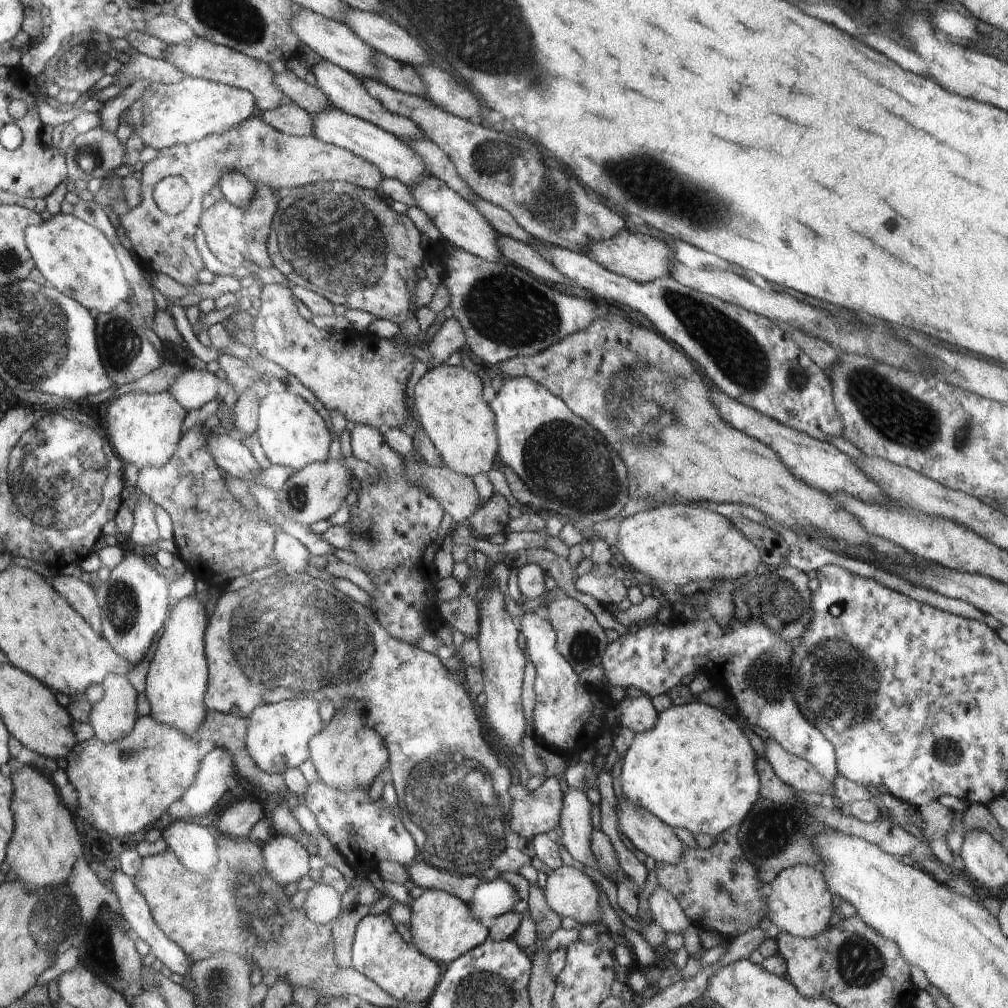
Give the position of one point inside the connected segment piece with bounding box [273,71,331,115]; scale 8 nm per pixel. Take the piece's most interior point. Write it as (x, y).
(307, 97)

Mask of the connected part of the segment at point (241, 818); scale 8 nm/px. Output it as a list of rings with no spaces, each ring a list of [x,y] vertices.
[[[249,799],[240,800],[222,814],[222,830],[242,841],[249,837],[255,824],[267,816],[263,804]]]

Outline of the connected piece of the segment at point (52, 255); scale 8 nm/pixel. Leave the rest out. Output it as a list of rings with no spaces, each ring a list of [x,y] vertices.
[[[60,211],[40,226],[30,227],[30,230],[26,231],[26,242],[38,270],[44,275],[47,282],[54,288],[62,290],[62,294],[81,303],[86,310],[94,310],[95,313],[108,313],[117,309],[122,300],[128,298],[126,296],[126,278],[124,278],[122,266],[114,254],[113,244],[97,227],[89,226],[88,223],[78,219],[76,215],[64,214]]]

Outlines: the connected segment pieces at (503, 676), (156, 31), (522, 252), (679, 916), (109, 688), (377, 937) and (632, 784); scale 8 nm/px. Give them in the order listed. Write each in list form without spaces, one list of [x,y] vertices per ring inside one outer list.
[[[498,588],[485,589],[477,599],[480,619],[480,636],[476,639],[480,650],[483,693],[486,717],[494,736],[510,746],[518,748],[524,736],[524,714],[522,714],[521,691],[522,672],[526,666],[526,656],[518,648],[518,628],[514,626],[510,614],[506,612],[504,598]]]
[[[145,14],[145,33],[167,44],[194,42],[198,36],[190,30],[188,24],[180,21],[174,14]]]
[[[498,234],[498,248],[503,260],[530,270],[531,274],[536,274],[543,282],[550,282],[551,285],[570,284],[569,278],[554,268],[550,260],[546,260],[546,257],[534,247]]]
[[[660,886],[650,896],[650,910],[653,921],[664,930],[665,934],[673,933],[684,936],[690,926],[684,910],[678,905],[676,898]]]
[[[110,674],[103,682],[104,698],[92,705],[89,724],[95,738],[112,743],[129,737],[136,725],[136,696],[126,675]]]
[[[386,912],[369,913],[360,920],[351,947],[351,964],[354,970],[376,982],[386,994],[406,1004],[426,1004],[440,980],[440,968],[432,959],[405,942]]]
[[[696,700],[683,706],[672,705],[661,712],[652,730],[634,736],[622,762],[622,795],[630,804],[636,804],[640,810],[644,808],[644,812],[661,819],[667,826],[686,829],[692,836],[706,834],[716,838],[730,826],[738,828],[759,800],[761,780],[758,780],[756,761],[757,755],[741,723],[724,710]]]

